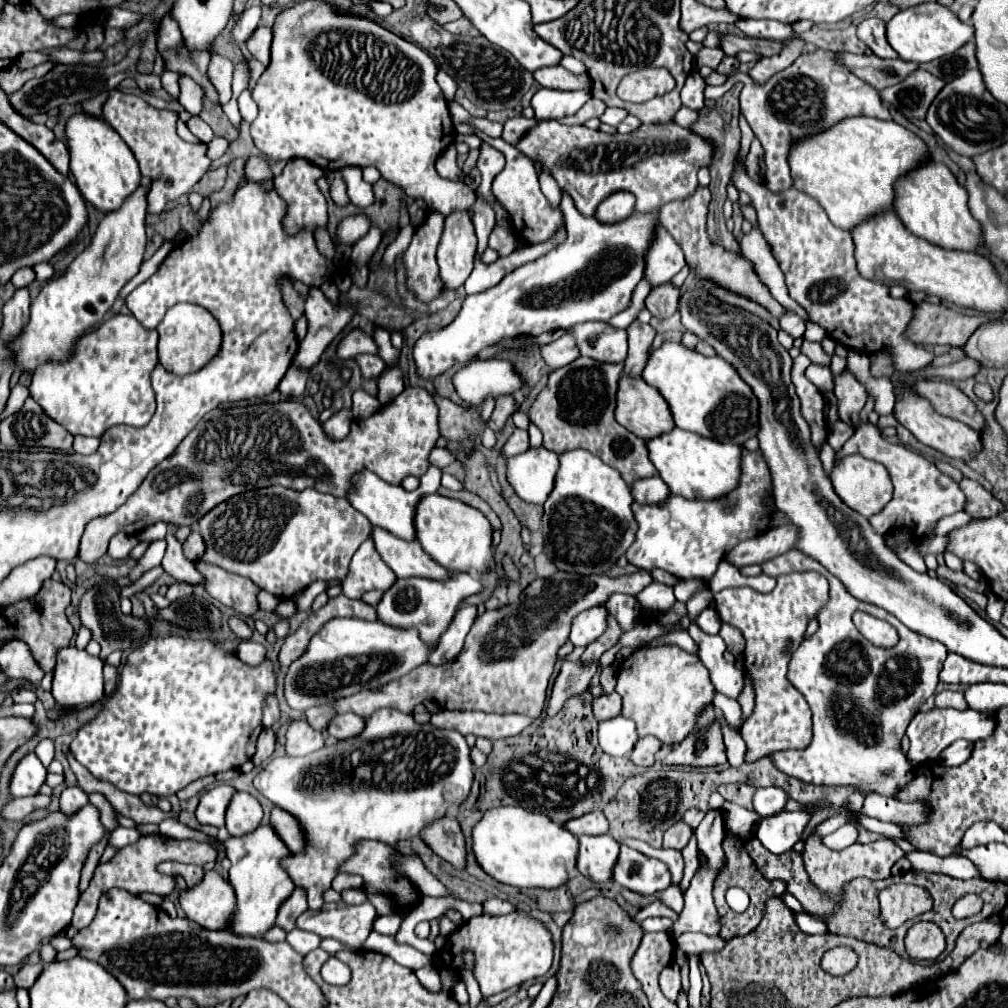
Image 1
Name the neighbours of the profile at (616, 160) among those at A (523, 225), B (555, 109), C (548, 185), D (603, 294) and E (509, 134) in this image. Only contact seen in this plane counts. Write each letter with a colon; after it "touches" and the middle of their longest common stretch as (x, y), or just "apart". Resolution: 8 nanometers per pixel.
A: touches (526, 155)
B: touches (549, 119)
C: touches (551, 175)
D: touches (574, 204)
E: touches (524, 134)

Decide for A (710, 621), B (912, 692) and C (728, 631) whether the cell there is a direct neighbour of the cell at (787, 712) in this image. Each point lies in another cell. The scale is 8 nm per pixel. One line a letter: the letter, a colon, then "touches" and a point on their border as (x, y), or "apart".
A: touches (718, 614)
B: touches (804, 699)
C: touches (740, 633)

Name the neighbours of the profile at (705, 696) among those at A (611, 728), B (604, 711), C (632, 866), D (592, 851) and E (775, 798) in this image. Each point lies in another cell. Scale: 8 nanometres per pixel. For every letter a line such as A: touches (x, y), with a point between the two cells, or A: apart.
A: touches (633, 722)
B: touches (621, 700)
C: apart
D: apart
E: apart

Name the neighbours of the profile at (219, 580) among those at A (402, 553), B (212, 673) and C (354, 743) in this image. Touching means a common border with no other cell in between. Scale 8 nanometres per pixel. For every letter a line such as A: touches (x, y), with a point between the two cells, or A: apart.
A: apart
B: apart
C: apart

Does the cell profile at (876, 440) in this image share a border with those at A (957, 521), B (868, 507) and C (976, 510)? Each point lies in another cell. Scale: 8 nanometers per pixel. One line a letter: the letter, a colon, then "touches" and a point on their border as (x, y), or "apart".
A: touches (944, 517)
B: touches (884, 467)
C: touches (964, 495)

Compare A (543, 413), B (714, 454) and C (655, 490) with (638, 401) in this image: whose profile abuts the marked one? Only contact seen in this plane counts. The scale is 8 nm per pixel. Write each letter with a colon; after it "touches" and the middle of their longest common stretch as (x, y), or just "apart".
A: touches (615, 416)
B: touches (661, 433)
C: apart

